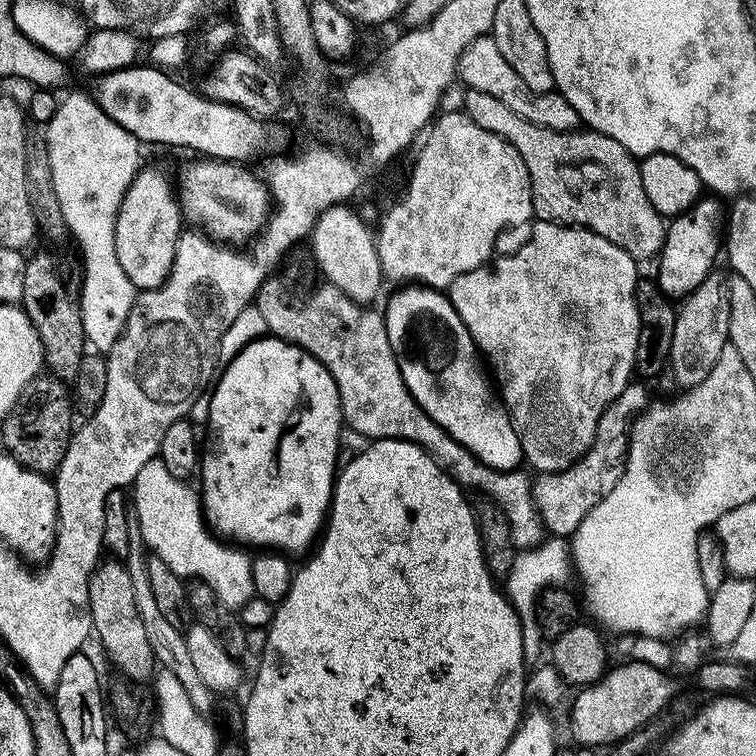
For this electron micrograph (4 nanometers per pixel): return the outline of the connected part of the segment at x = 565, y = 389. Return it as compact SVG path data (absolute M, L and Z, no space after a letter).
M536 222L532 226L532 233L529 234L528 241L513 256L497 255L487 264L478 266L466 274L458 274L452 285L447 288L446 295L448 301L454 306L454 310L462 318L466 330L470 330L479 355L487 363L488 360L492 363L491 371L494 373L495 383L501 384L498 392L520 439L524 460L532 463L536 467L537 473L561 472L574 462L581 460L590 450L590 446L596 440L598 422L602 418L602 414L620 397L622 390L626 390L626 386L636 372L636 351L640 341L642 323L642 308L640 312L640 304L636 301L636 268L638 268L638 264L630 254L626 254L626 250L614 246L614 242L602 238L602 234L594 234L589 228L577 228L571 224L555 222Z

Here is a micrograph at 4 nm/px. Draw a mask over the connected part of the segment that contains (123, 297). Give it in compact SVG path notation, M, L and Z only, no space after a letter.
M82 92L61 99L44 131L64 224L84 251L84 288L82 284L79 297L84 335L87 343L96 347L93 349L107 350L126 326L126 318L138 295L138 289L126 278L126 270L118 266L114 230L122 198L142 167L140 143L106 115L89 93Z

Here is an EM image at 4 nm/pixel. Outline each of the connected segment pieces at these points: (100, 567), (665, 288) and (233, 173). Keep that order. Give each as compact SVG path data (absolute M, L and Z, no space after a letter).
M104 558L97 563L88 583L88 601L92 631L97 637L100 635L100 644L105 654L112 659L113 666L120 668L121 674L132 680L151 681L158 663L150 648L150 641L146 638L137 603L134 602L133 583L130 582L124 562L116 558Z
M704 196L696 204L673 217L665 227L664 242L658 263L658 286L670 298L687 297L715 269L714 262L722 250L718 228L724 218L723 204L717 197Z
M192 158L180 172L178 199L183 215L217 242L251 241L257 235L256 208L270 200L270 188L246 167L230 160Z

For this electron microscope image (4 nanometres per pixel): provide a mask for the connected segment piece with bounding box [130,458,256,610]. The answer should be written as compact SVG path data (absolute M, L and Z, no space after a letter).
M157 458L138 470L130 485L130 500L147 547L162 558L174 574L206 582L217 601L228 610L239 610L256 596L252 556L244 553L247 551L243 547L233 546L209 531L201 493L191 483L174 478L174 474L166 470L166 462Z

